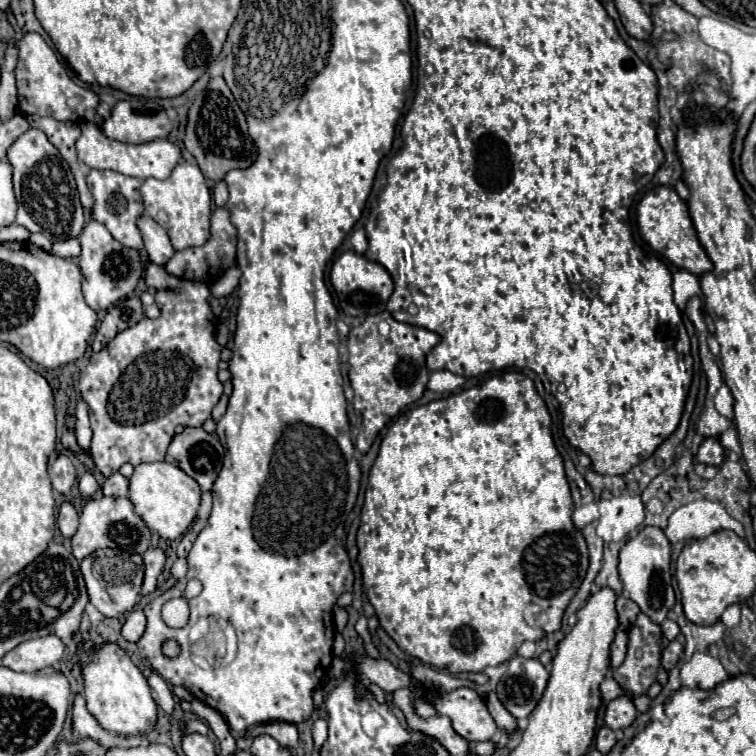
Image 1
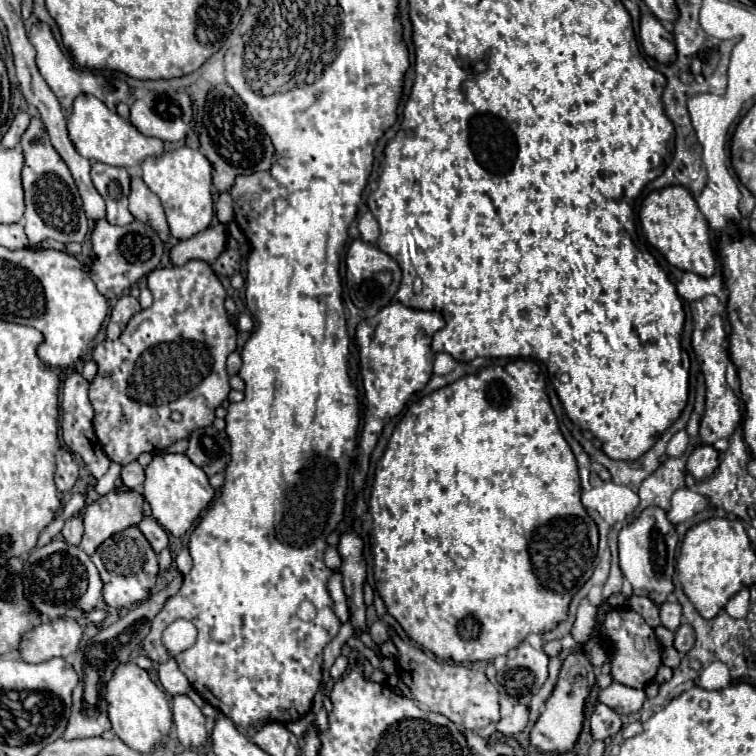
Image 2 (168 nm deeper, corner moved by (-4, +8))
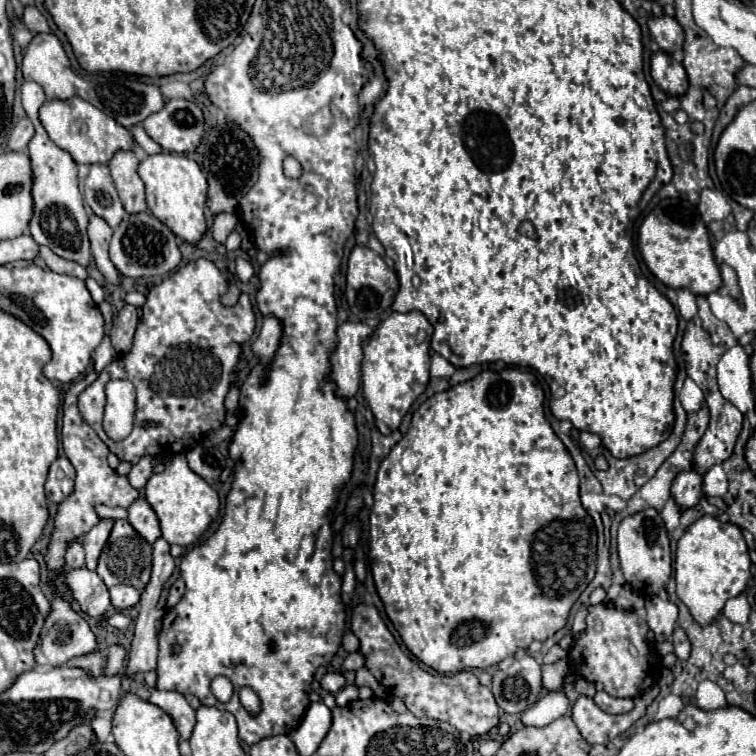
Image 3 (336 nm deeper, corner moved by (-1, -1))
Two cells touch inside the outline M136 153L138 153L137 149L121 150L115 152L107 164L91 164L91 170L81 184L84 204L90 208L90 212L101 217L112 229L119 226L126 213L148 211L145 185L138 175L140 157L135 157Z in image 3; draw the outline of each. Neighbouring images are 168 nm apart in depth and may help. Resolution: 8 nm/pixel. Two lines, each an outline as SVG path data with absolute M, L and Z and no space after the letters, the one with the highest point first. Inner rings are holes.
M137 149L117 151L107 162L123 208L130 214L148 211L145 185L138 175L140 157L135 157L136 153Z
M91 164L81 190L84 204L112 229L119 226L126 214L107 164Z

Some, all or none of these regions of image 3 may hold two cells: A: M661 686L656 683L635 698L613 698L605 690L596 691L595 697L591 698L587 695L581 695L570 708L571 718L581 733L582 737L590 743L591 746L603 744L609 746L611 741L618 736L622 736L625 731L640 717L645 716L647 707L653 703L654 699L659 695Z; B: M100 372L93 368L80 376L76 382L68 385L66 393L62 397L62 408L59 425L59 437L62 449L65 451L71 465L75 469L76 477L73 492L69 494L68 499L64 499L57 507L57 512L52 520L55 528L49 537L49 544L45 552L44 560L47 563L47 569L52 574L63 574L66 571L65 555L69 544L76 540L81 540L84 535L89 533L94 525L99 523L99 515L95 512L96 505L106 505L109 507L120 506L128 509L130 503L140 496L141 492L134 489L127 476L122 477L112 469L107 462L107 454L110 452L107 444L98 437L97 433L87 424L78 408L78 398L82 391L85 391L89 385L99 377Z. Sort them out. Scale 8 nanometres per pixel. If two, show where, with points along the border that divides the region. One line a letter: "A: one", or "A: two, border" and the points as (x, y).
A: two, border (593, 698), (592, 700), (602, 710), (610, 713), (629, 710), (633, 705), (633, 698)
B: one

